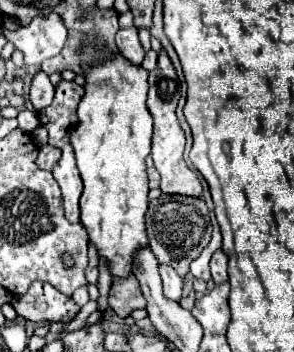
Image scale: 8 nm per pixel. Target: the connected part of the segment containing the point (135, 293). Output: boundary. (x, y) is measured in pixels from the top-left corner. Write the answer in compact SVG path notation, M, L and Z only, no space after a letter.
M131 273L129 277L115 277L111 291L109 291L109 307L119 315L125 317L133 309L145 309L147 301L139 289L139 281Z

